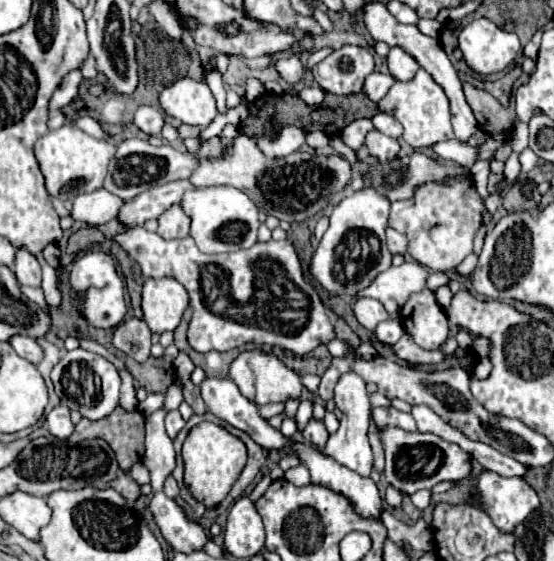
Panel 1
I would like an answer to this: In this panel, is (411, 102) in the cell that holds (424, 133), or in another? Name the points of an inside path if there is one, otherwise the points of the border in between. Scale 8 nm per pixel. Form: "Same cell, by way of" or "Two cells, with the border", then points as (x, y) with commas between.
Same cell, by way of (426, 126)

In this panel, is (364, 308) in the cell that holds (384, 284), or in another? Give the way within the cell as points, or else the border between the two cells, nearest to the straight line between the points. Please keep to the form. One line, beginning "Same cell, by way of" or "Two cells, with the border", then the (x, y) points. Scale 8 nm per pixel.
Two cells, with the border (355, 299), (369, 297), (385, 302), (386, 309), (388, 309), (390, 319)

